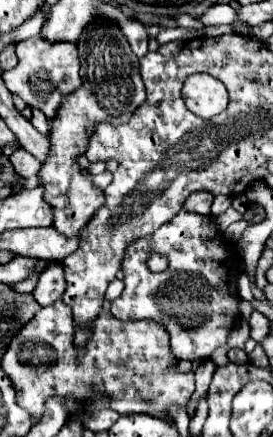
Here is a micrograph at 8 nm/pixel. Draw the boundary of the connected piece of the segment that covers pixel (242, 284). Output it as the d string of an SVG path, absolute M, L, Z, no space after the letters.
M242 272L240 276L238 276L238 290L240 298L249 302L251 305L255 304L256 299L252 293L251 282L246 272Z

